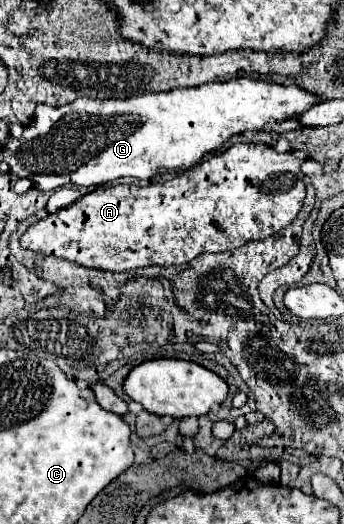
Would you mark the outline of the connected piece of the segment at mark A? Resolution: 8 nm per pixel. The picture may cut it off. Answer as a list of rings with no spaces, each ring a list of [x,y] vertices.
[[[235,143],[227,151],[197,163],[189,171],[165,183],[145,187],[113,185],[91,191],[73,205],[31,225],[23,233],[21,245],[43,255],[55,255],[85,267],[97,267],[113,273],[149,265],[187,265],[197,255],[233,251],[249,241],[259,241],[285,229],[297,217],[305,199],[305,183],[299,167],[301,159],[291,153],[275,153],[267,145]]]

